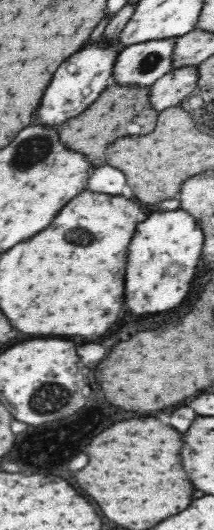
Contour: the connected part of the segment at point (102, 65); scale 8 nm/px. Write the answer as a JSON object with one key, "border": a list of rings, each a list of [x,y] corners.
{"border":[[[104,35],[97,41],[86,43],[75,54],[65,60],[65,66],[59,66],[53,82],[45,90],[45,96],[39,106],[37,122],[47,126],[60,126],[69,118],[79,116],[89,105],[100,97],[100,94],[111,84],[115,61],[118,54],[125,48],[117,36],[113,42],[108,42]]]}

